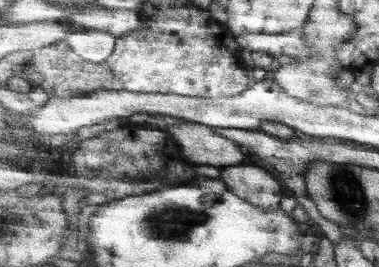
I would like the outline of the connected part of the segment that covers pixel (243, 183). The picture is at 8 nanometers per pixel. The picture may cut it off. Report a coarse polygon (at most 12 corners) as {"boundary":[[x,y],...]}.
{"boundary":[[260,163],[222,168],[233,194],[263,211],[288,193]]}

